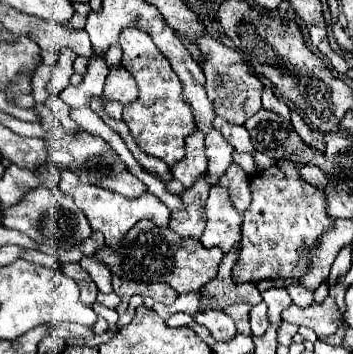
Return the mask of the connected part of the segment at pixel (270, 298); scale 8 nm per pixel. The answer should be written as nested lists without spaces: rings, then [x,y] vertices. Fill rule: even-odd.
[[[269,288],[261,296],[269,306],[269,312],[267,312],[269,314],[269,322],[271,324],[281,324],[283,322],[281,320],[281,312],[293,304],[291,296],[285,292],[285,288]]]

